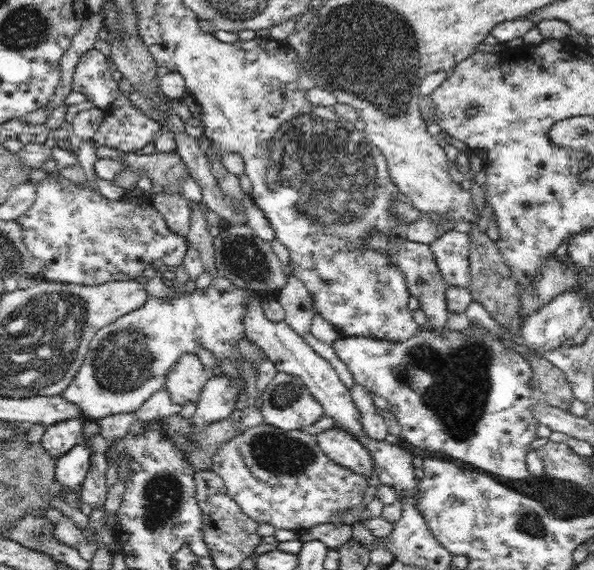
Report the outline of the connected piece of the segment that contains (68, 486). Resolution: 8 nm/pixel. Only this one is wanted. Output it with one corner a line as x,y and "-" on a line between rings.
85,420
83,433
78,438
77,445
56,459
55,479
62,485
62,497
70,506
75,506
79,499
79,487
84,483
91,465
91,450
88,441
100,433
99,423

